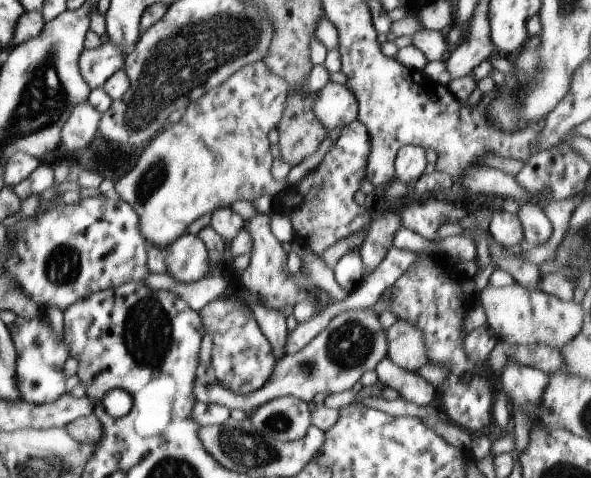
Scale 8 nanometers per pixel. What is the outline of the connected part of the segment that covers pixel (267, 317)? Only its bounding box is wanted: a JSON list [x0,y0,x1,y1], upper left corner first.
[253,306,287,360]

